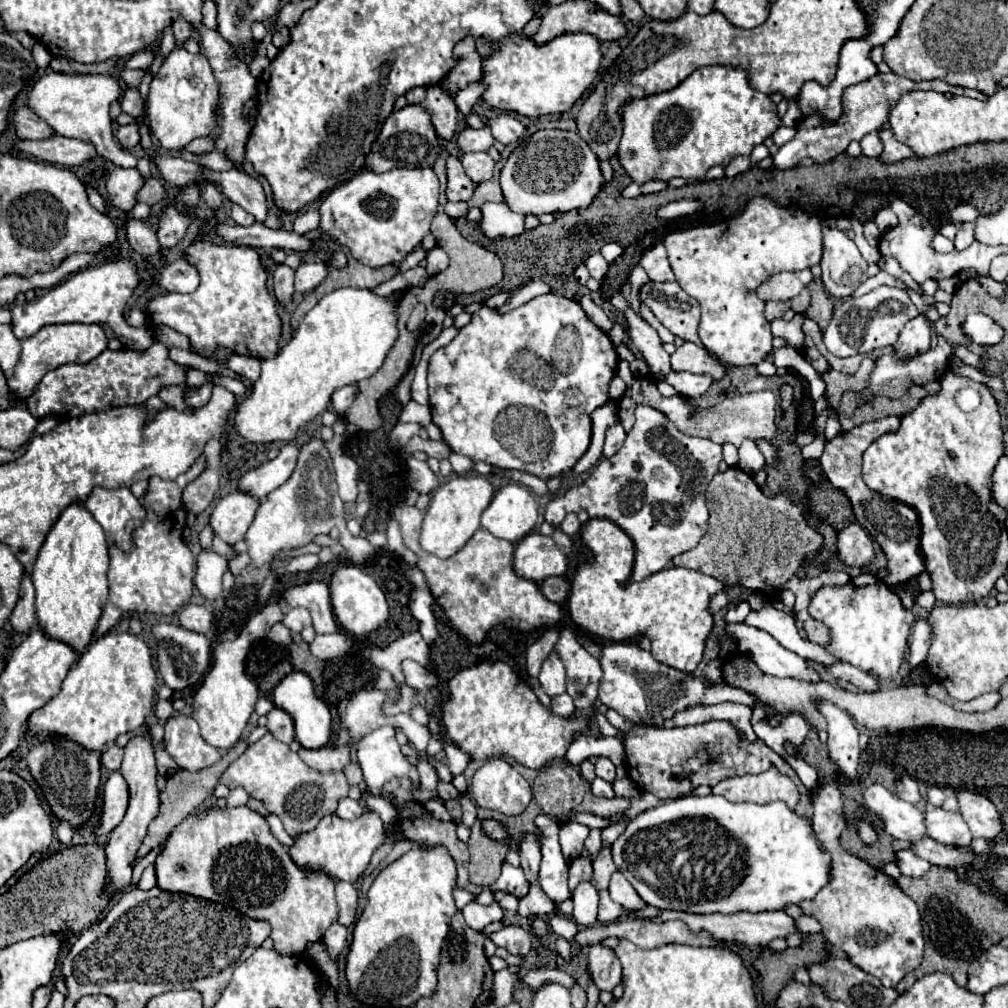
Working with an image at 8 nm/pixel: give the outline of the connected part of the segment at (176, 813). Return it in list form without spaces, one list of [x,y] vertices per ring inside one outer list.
[[[241,737],[241,741],[239,741],[237,745],[233,745],[233,747],[229,749],[229,753],[227,753],[221,761],[217,761],[215,765],[211,765],[211,767],[207,767],[207,769],[199,769],[199,771],[177,771],[177,773],[173,773],[171,777],[167,777],[167,785],[165,785],[165,789],[159,793],[159,799],[161,799],[159,815],[157,815],[155,821],[151,821],[151,825],[147,827],[147,837],[143,839],[143,843],[141,843],[139,851],[137,851],[135,861],[141,859],[141,857],[145,857],[145,855],[147,855],[149,851],[153,851],[155,847],[163,845],[163,841],[167,839],[167,835],[171,833],[171,829],[173,829],[175,825],[179,825],[187,815],[191,815],[207,797],[213,795],[213,789],[215,789],[215,785],[219,783],[221,773],[223,773],[223,771],[229,767],[229,763],[233,763],[247,747],[249,747],[249,745],[247,745],[245,737]]]

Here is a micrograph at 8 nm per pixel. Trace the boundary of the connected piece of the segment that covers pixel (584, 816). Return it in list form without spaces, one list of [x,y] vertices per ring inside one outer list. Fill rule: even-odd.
[[[579,813],[575,817],[571,817],[573,821],[579,821],[591,829],[603,829],[603,827],[609,827],[611,821],[605,819],[605,817],[597,817],[597,815],[589,815],[589,813]]]

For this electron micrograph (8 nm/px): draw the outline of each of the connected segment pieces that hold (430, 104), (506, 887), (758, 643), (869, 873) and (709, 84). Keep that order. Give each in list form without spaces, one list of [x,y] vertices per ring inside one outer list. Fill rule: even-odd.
[[[433,85],[427,89],[427,95],[425,95],[421,105],[429,111],[437,135],[453,141],[455,127],[457,127],[457,105],[455,105],[455,101],[439,85]]]
[[[503,863],[503,871],[501,871],[501,877],[491,885],[491,891],[507,891],[511,895],[515,895],[517,899],[525,897],[527,891],[529,891],[529,881],[525,879],[523,875],[523,869],[517,869],[509,863]]]
[[[729,623],[725,633],[737,643],[739,653],[747,653],[757,667],[769,675],[793,677],[799,681],[819,681],[819,673],[807,665],[807,659],[781,647],[769,633],[745,623]]]
[[[825,785],[813,789],[811,795],[815,805],[813,829],[817,841],[827,853],[831,853],[831,881],[815,895],[815,899],[803,901],[799,907],[803,915],[815,917],[821,923],[821,933],[835,951],[843,951],[855,967],[879,977],[885,987],[897,987],[897,983],[923,959],[925,941],[917,905],[897,887],[895,879],[887,877],[881,869],[871,867],[867,861],[849,855],[839,845],[843,829],[843,801],[839,789]]]
[[[725,65],[699,67],[671,91],[643,99],[631,99],[623,107],[621,115],[623,137],[617,155],[627,175],[639,185],[649,179],[667,181],[671,177],[705,181],[705,173],[713,165],[727,167],[737,155],[749,155],[755,145],[761,145],[781,125],[781,117],[775,111],[771,95],[753,89],[749,83],[749,73],[745,69]]]

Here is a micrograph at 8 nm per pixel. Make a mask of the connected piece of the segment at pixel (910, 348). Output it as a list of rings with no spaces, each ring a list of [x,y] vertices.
[[[917,315],[911,321],[907,321],[907,325],[899,335],[899,341],[893,347],[899,359],[905,359],[925,353],[929,349],[929,341],[931,341],[931,327],[923,315]]]

